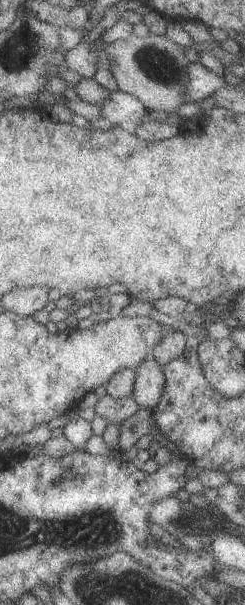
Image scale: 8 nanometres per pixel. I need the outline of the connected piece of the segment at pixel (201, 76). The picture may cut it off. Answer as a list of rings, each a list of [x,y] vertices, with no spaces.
[[[200,62],[191,64],[189,75],[191,76],[191,84],[189,85],[187,97],[190,102],[201,100],[204,103],[208,103],[212,100],[212,96],[216,91],[228,85],[222,75],[206,68]]]

